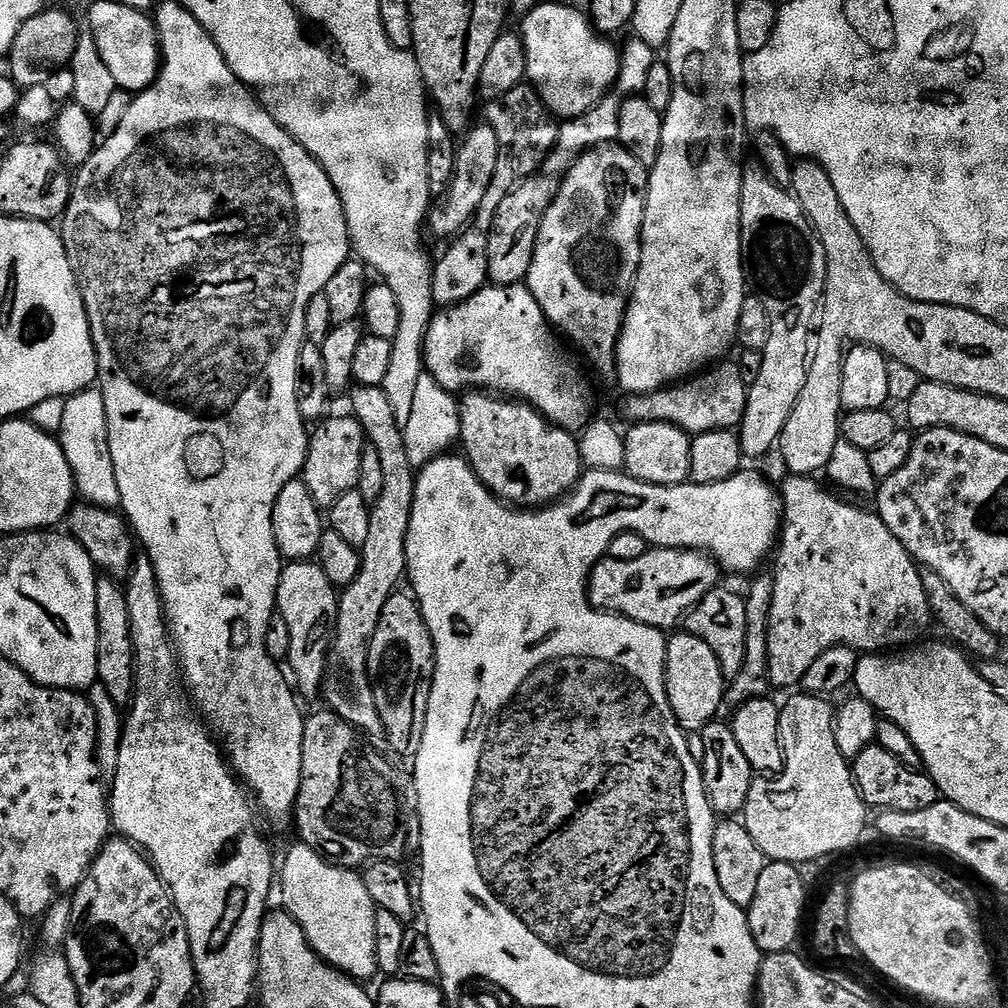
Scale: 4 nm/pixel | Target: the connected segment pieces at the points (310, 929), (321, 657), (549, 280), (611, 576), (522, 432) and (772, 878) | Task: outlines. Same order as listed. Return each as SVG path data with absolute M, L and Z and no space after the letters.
M303 842L288 852L284 869L278 872L278 892L284 895L283 907L302 926L314 951L332 967L348 973L357 982L368 982L378 969L375 956L376 903L366 890L363 875L348 866L325 858Z
M288 562L280 570L276 607L278 615L290 630L290 654L286 664L292 667L291 679L301 697L319 697L324 686L324 671L328 665L328 650L336 623L337 589L332 587L330 578L326 578L319 563Z
M619 143L599 144L597 148L589 148L582 153L573 164L568 167L559 181L556 194L553 196L547 210L540 217L540 229L536 245L532 251L532 261L526 281L528 289L534 294L538 306L546 314L549 324L553 329L565 332L578 347L584 351L584 356L601 372L602 375L611 377L616 370L616 344L620 341L620 331L624 325L624 312L628 308L629 293L625 290L631 289L632 282L636 278L636 271L640 265L640 227L644 221L644 207L646 206L646 194L648 193L649 169L634 154L630 154Z
M653 548L642 554L642 558L633 558L630 562L622 562L605 558L592 567L588 575L588 602L593 608L615 614L625 621L633 620L636 624L645 624L648 628L672 628L683 621L692 607L698 603L707 592L712 591L721 583L721 569L715 560L705 553L693 552L691 548Z
M472 390L459 401L460 409L460 438L459 443L464 444L463 455L476 472L476 477L485 484L494 495L500 500L512 506L519 506L525 510L541 507L553 503L562 496L568 495L576 487L582 475L582 461L580 459L580 441L573 433L567 432L565 428L557 428L555 424L544 419L539 412L530 404L523 403L515 398L501 398L496 394L489 394L484 390Z
M786 860L768 862L758 878L758 890L746 911L754 942L761 953L789 951L800 932L800 919L804 916L804 880L796 868L799 867L795 863Z

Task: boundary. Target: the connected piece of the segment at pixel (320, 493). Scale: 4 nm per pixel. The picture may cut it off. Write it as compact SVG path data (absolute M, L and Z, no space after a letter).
M330 416L319 425L321 428L317 432L311 433L308 457L302 473L304 485L321 510L327 510L334 502L338 502L338 498L342 498L344 492L351 492L356 488L362 468L362 454L366 447L364 431L355 416Z

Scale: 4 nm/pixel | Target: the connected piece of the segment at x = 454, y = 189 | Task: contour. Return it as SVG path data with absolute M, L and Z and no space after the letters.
M486 122L478 124L469 127L466 135L459 141L452 181L448 183L448 188L443 196L435 201L436 205L433 208L431 205L430 211L427 213L427 231L432 231L436 236L452 238L463 232L472 222L477 209L480 208L482 198L486 196L486 190L492 187L492 175L496 172L500 157L498 136Z

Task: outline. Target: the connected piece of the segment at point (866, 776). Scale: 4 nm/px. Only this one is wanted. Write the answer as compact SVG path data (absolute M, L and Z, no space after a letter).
M871 744L869 748L862 750L862 754L851 761L851 766L855 786L869 809L893 808L903 812L926 810L926 806L934 806L941 799L938 786L928 777L927 772L906 766L881 744Z

